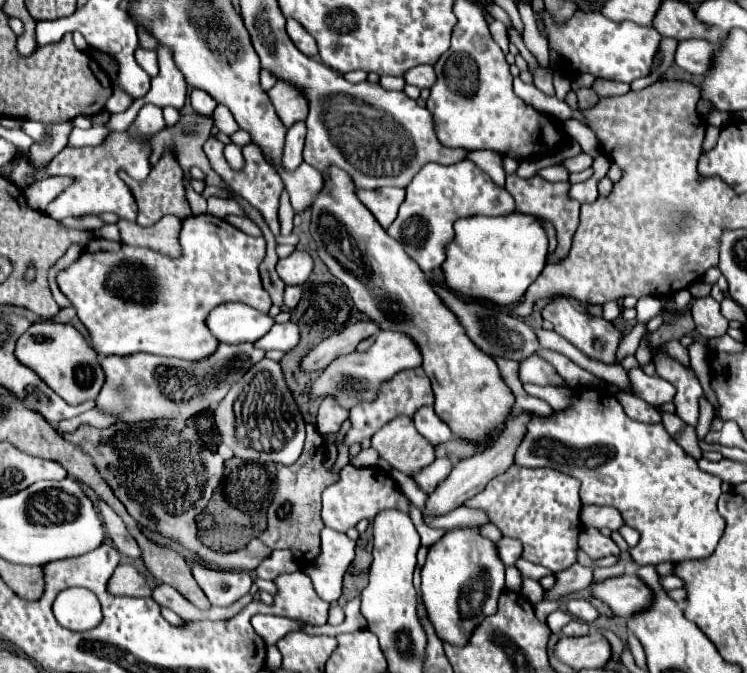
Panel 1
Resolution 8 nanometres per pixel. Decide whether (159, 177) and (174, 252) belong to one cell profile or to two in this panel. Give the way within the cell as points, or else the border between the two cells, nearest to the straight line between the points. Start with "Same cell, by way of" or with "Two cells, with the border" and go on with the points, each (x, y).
Two cells, with the border (135, 222), (141, 225), (141, 227), (151, 227), (154, 223), (161, 221), (162, 217), (168, 215), (176, 216), (182, 220)

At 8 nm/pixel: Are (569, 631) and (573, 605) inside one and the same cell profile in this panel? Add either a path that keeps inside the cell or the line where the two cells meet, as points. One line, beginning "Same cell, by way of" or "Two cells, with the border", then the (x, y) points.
Two cells, with the border (573, 618), (581, 619), (582, 621), (585, 621), (586, 623), (592, 625)

